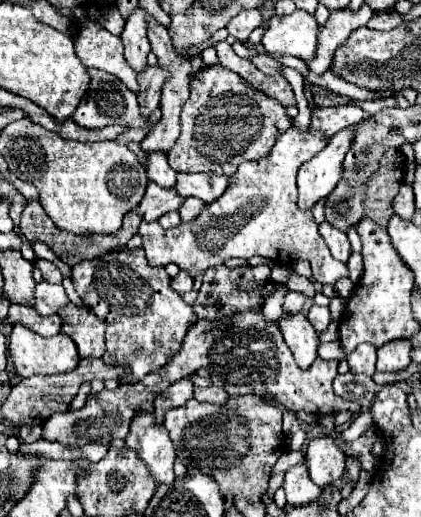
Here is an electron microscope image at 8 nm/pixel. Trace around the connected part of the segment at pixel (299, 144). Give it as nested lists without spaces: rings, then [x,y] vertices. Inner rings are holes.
[[[290,127],[276,137],[274,147],[264,159],[242,163],[230,177],[230,185],[222,197],[208,203],[194,221],[180,223],[172,229],[162,229],[156,221],[142,221],[138,235],[142,237],[142,247],[146,251],[148,263],[152,267],[166,267],[168,263],[176,263],[194,279],[198,273],[222,265],[230,257],[248,259],[260,255],[282,265],[294,263],[296,259],[306,259],[312,265],[314,281],[322,285],[334,285],[340,277],[348,277],[348,267],[336,261],[326,249],[312,213],[300,213],[296,205],[298,169],[316,153],[320,153],[326,143],[328,137],[322,131],[300,131]]]

